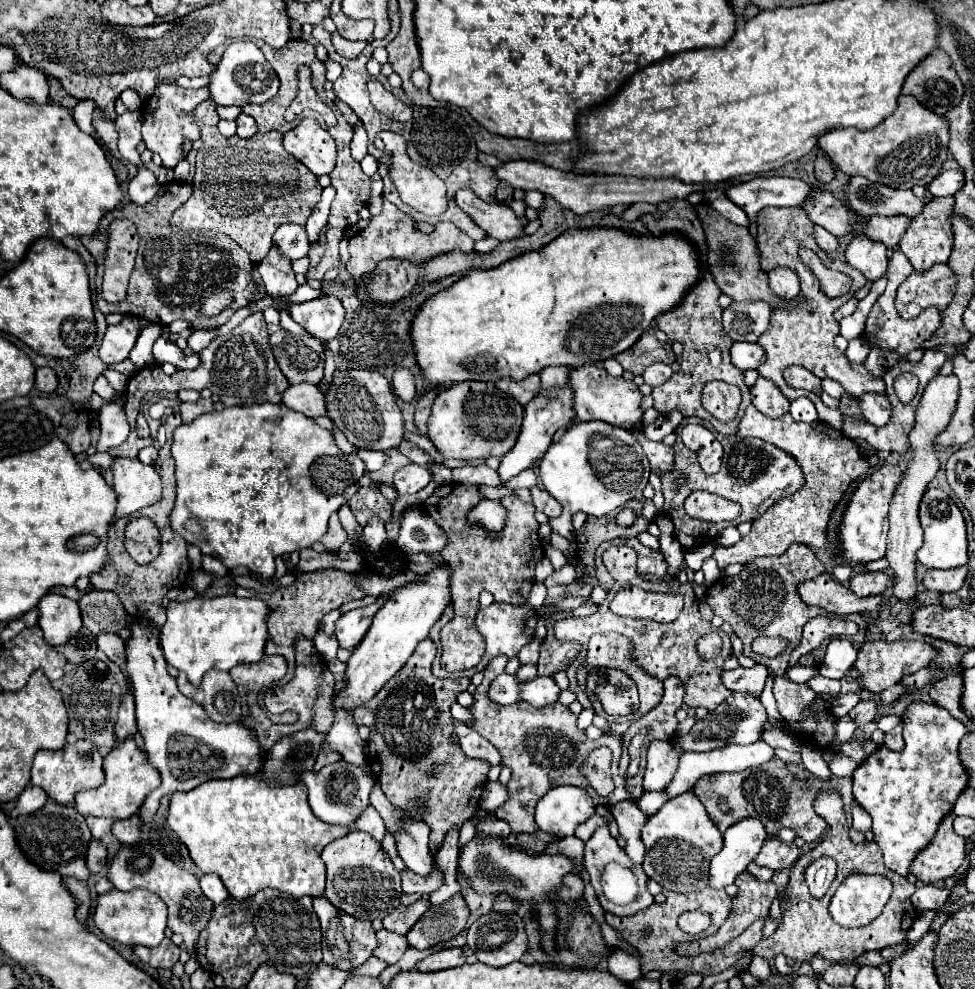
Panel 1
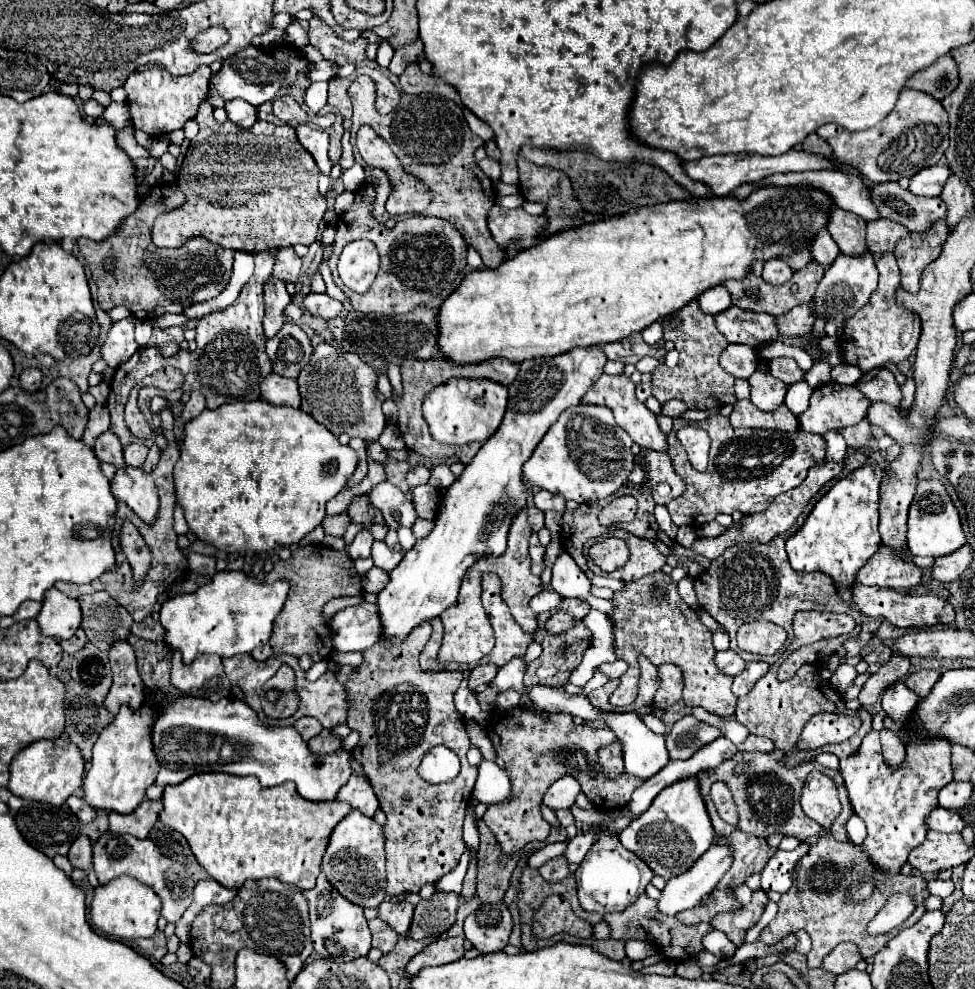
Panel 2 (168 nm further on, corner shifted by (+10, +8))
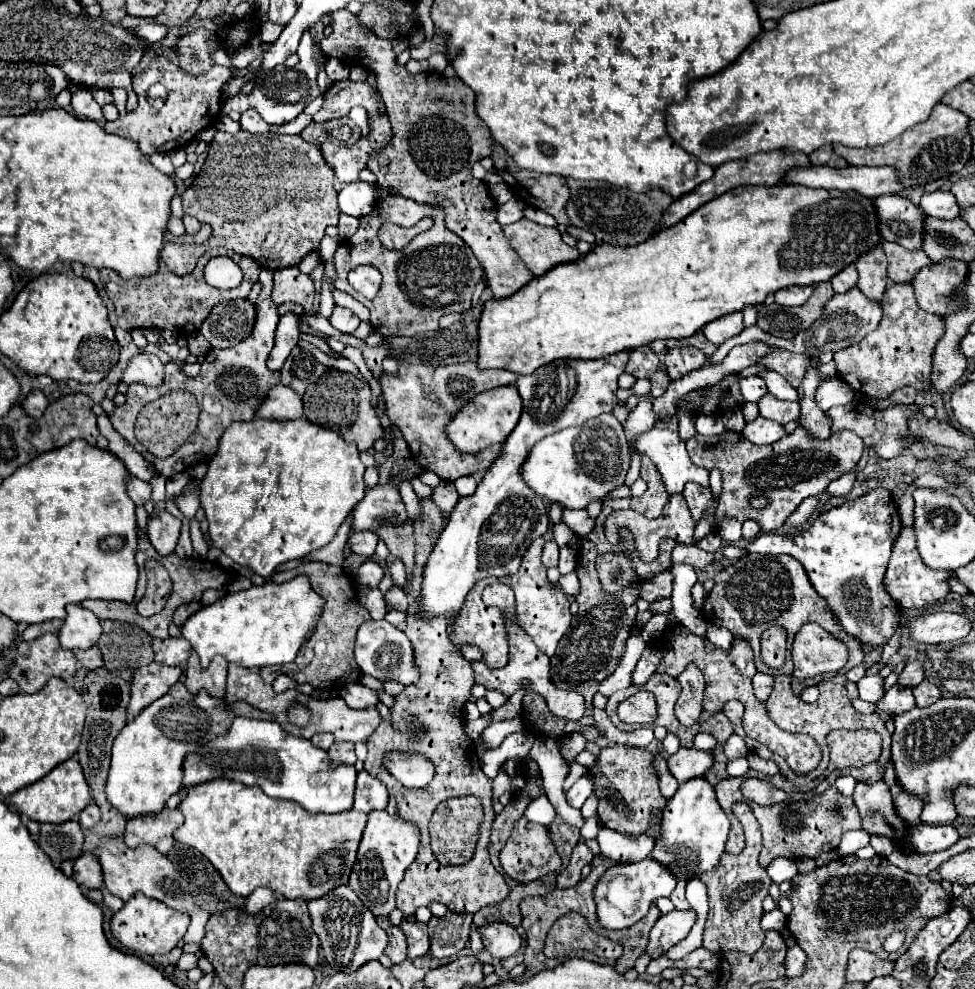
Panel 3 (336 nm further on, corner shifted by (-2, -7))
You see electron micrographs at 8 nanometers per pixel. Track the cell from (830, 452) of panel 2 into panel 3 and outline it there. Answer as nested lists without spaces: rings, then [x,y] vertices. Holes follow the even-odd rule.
[[[846,473],[846,475],[842,475],[840,479],[832,481],[832,483],[826,487],[826,493],[828,493],[830,497],[848,497],[852,485],[854,485],[854,473]]]

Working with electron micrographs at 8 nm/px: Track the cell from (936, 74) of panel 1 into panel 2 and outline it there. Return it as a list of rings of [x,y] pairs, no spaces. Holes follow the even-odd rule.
[[[946,54],[938,58],[930,68],[916,72],[910,82],[906,82],[906,86],[930,94],[936,100],[944,100],[958,86],[958,66],[954,58]]]

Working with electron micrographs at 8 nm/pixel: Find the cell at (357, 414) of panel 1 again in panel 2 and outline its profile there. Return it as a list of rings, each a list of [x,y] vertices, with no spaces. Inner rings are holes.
[[[326,342],[314,348],[310,364],[300,372],[298,386],[302,394],[302,410],[324,424],[332,434],[358,436],[362,440],[378,440],[386,428],[386,416],[382,414],[382,402],[376,396],[378,376],[374,368],[362,362],[352,352],[342,352]]]

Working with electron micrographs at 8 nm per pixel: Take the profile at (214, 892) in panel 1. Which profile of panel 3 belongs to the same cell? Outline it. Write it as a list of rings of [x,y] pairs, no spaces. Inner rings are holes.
[[[258,887],[254,889],[254,893],[246,899],[246,905],[244,905],[244,911],[248,913],[254,913],[254,911],[260,911],[262,907],[270,905],[270,903],[276,903],[278,901],[278,895],[270,889],[264,889],[264,887]]]

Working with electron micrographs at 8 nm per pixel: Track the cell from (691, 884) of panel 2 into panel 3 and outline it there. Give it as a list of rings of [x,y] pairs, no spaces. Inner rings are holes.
[[[672,911],[662,915],[650,931],[650,941],[644,953],[650,955],[650,959],[662,957],[670,947],[686,939],[694,925],[694,919],[696,919],[694,911]]]

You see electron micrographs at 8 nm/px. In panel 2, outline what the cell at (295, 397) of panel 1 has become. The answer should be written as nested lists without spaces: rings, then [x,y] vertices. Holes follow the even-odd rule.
[[[270,374],[262,386],[262,400],[276,404],[276,406],[292,406],[292,408],[300,408],[300,392],[298,392],[298,382],[294,378],[284,378],[278,374]]]

